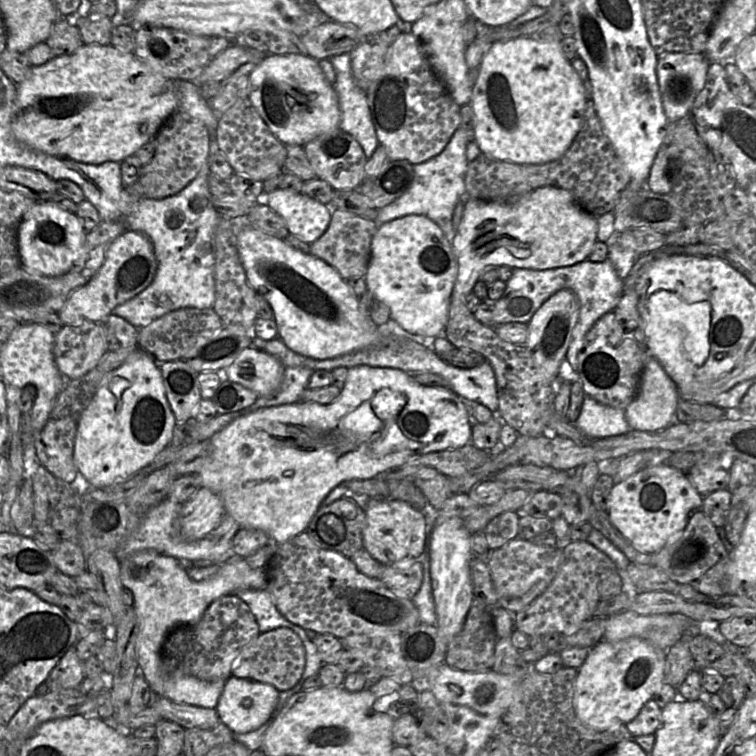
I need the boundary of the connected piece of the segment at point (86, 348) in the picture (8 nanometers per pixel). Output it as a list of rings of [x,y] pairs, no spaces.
[[[82,320],[77,324],[64,325],[55,334],[54,359],[65,379],[85,375],[107,351],[106,336],[99,322]]]

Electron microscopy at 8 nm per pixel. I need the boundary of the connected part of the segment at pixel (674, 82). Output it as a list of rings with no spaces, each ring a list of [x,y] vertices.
[[[665,53],[658,55],[656,73],[664,113],[668,122],[679,120],[689,115],[696,95],[705,84],[710,65],[703,53]]]

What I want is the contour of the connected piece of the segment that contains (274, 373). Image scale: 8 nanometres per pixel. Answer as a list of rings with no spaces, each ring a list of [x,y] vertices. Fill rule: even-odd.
[[[248,347],[223,369],[222,381],[239,383],[259,397],[269,396],[278,389],[284,370],[284,366],[274,356],[255,347]]]

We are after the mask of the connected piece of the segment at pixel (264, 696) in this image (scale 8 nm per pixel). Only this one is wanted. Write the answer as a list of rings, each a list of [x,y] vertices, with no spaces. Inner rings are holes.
[[[230,676],[225,681],[215,709],[220,722],[225,724],[233,733],[247,733],[257,730],[273,718],[276,713],[278,698],[279,691],[271,684]]]

